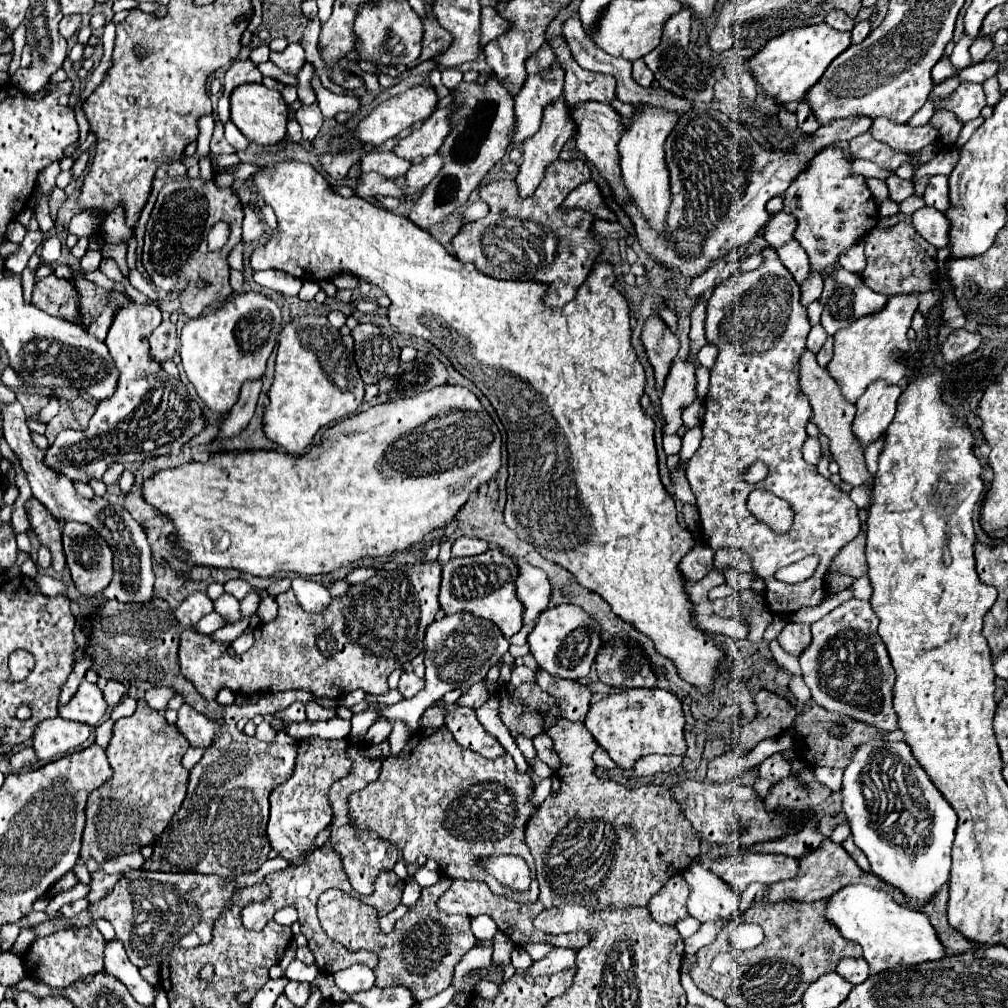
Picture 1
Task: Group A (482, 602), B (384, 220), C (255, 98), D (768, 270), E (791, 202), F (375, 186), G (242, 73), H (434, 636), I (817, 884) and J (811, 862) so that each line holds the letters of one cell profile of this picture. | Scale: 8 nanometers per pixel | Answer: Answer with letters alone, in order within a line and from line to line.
A
B
C
D
E
F
G
H
I J

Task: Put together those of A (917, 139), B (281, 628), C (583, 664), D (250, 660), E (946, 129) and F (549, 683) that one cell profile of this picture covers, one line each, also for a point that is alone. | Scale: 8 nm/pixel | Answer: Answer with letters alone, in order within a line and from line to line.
A
B D
C
E
F

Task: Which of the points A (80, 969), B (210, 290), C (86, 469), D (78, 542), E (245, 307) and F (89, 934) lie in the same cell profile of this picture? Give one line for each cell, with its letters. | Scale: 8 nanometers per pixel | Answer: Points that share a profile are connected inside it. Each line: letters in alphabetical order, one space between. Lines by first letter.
A F
B
C
D
E

